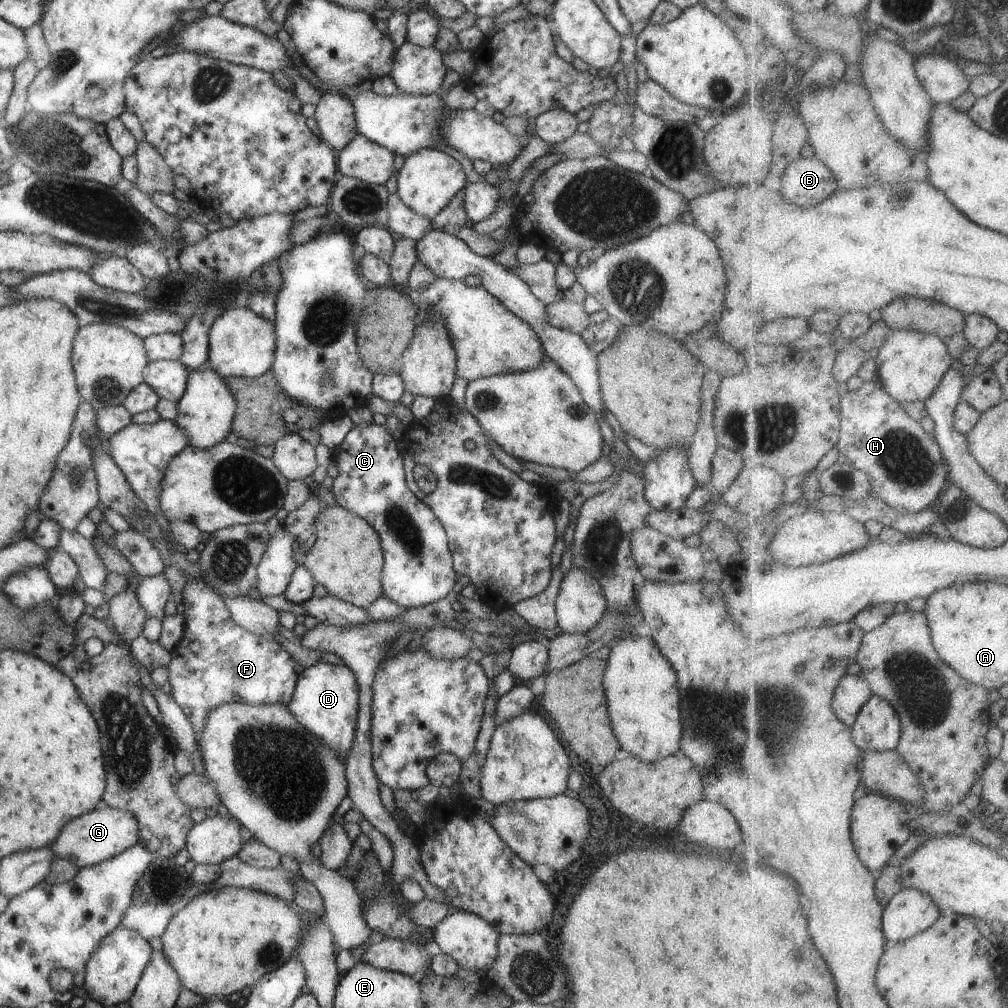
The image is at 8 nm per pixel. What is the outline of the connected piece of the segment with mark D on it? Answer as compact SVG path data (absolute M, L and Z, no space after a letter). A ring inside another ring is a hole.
M318 662L305 668L298 675L288 710L298 724L314 734L322 744L336 752L342 760L350 754L356 738L356 717L359 709L359 686L356 676L346 664Z

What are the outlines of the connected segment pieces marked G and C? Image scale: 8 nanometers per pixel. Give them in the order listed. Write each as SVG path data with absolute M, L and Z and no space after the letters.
M107 807L103 810L94 809L73 818L60 830L56 842L50 845L56 857L68 858L79 869L98 864L113 856L118 856L127 848L134 846L140 840L140 826L136 818L128 810Z
M374 421L353 425L342 444L333 449L338 476L329 481L329 487L336 503L348 512L367 520L378 533L384 552L382 571L384 597L390 598L392 602L396 602L400 608L407 611L446 598L457 582L457 572L452 564L452 553L448 546L446 531L432 509L422 500L418 500L408 488L402 454L396 447L396 441L385 425L378 425Z

